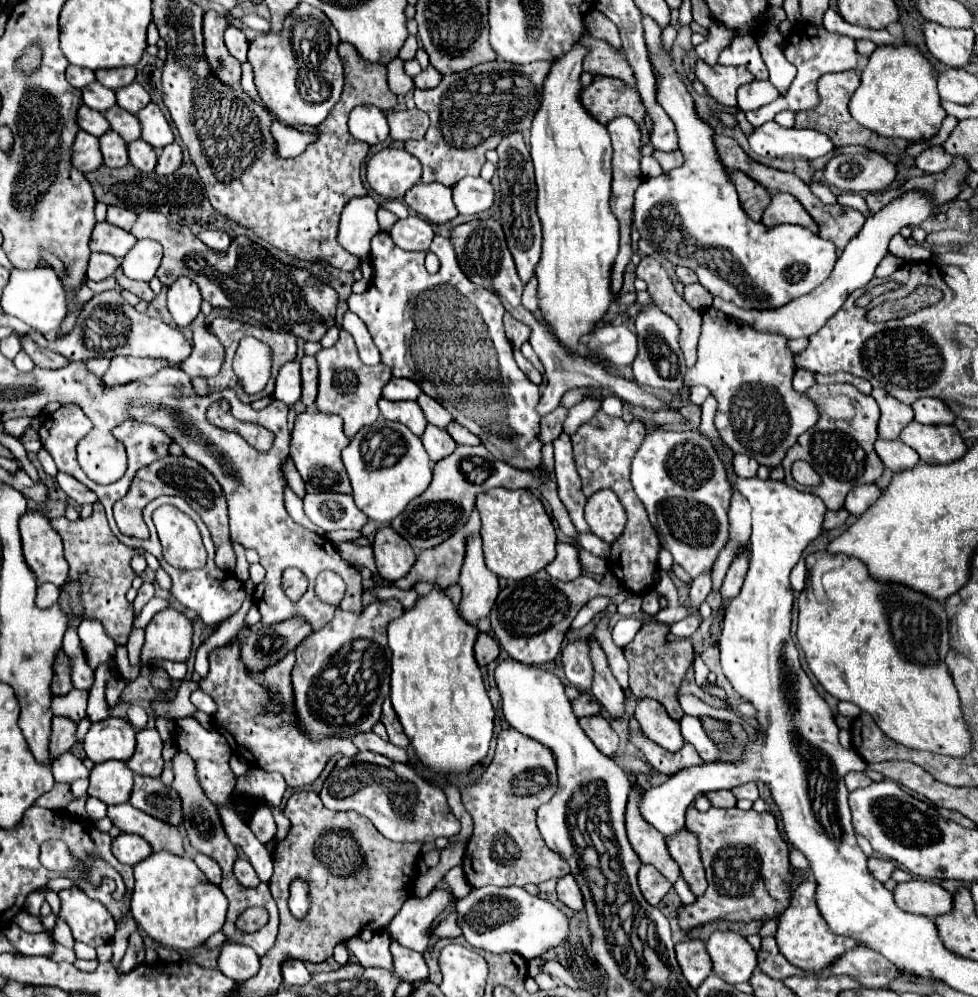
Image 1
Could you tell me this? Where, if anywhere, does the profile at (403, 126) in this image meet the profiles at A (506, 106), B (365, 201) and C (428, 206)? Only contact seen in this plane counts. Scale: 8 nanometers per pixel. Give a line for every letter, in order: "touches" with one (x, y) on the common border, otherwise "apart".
A: touches (428, 126)
B: apart
C: apart

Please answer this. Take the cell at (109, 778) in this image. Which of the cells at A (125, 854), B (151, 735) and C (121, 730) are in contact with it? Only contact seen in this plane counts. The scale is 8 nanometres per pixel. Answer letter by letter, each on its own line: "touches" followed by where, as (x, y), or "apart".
A: apart
B: touches (129, 767)
C: touches (110, 760)

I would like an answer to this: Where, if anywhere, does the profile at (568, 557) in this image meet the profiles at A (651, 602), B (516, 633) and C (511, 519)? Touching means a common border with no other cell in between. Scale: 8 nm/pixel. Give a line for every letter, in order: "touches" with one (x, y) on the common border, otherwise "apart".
A: apart
B: touches (559, 579)
C: touches (555, 556)

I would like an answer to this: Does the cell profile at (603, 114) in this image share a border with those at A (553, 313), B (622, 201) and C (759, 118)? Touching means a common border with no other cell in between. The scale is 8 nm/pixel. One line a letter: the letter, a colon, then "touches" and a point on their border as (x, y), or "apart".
A: touches (588, 110)
B: touches (626, 115)
C: apart

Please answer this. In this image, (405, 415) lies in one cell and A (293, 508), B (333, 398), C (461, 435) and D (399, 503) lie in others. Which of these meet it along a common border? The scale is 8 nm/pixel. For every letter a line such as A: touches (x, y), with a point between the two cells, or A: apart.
A: apart
B: touches (378, 407)
C: apart
D: touches (401, 423)

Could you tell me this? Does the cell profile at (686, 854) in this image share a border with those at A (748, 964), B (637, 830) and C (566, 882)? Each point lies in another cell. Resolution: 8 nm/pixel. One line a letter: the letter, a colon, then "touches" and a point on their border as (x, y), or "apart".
A: apart
B: touches (672, 857)
C: apart

